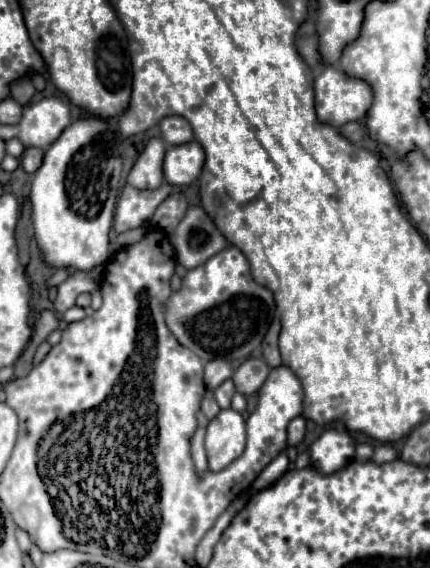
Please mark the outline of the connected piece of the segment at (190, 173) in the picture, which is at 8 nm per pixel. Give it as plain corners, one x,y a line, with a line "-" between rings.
198,141
176,145
166,151
164,179
170,185
190,185
202,171
204,151

